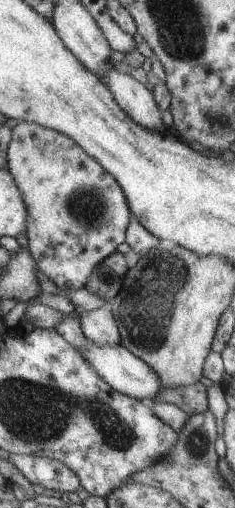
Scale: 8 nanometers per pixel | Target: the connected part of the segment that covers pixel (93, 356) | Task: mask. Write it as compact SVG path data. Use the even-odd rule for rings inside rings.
M88 342L85 349L77 351L85 363L88 363L95 370L95 373L117 393L138 400L143 398L154 399L154 395L162 389L157 374L146 363L143 363L142 359L135 357L134 353L131 353L120 343L97 345Z

